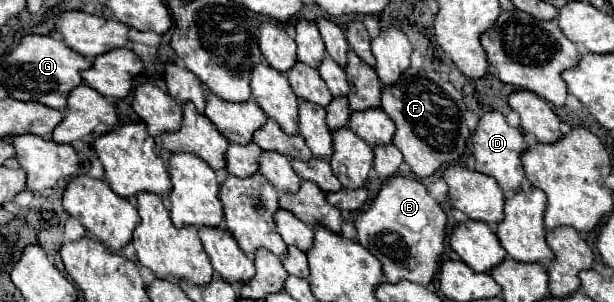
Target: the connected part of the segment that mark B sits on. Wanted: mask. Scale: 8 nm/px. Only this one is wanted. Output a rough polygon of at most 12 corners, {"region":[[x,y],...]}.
{"region":[[383,181],[355,219],[387,281],[429,285],[447,217],[425,185]]}

